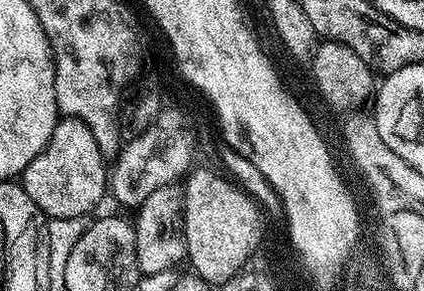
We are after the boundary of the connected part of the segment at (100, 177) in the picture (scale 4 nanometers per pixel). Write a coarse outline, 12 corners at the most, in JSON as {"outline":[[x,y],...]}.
{"outline":[[60,116],[21,184],[48,218],[93,214],[109,165]]}

